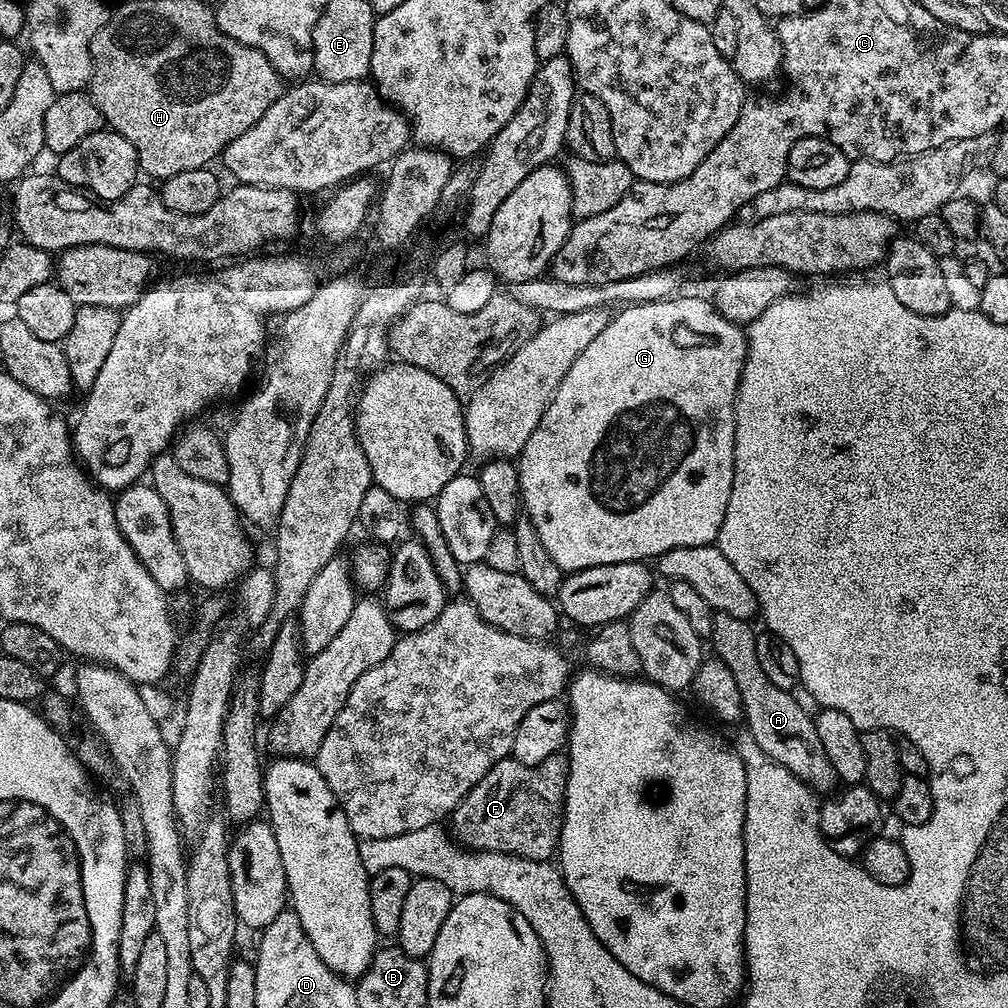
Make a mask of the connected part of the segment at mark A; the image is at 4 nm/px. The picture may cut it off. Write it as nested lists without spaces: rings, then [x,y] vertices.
[[[720,614],[713,619],[710,637],[710,643],[716,647],[715,655],[730,670],[730,674],[734,674],[734,682],[740,691],[742,720],[748,723],[745,724],[746,730],[766,755],[786,766],[786,770],[793,772],[803,784],[820,794],[831,793],[838,781],[834,766],[830,766],[830,758],[826,758],[826,750],[822,750],[816,721],[809,709],[798,706],[795,695],[789,689],[774,686],[774,682],[766,678],[762,665],[758,663],[757,629],[752,626],[742,618]]]

